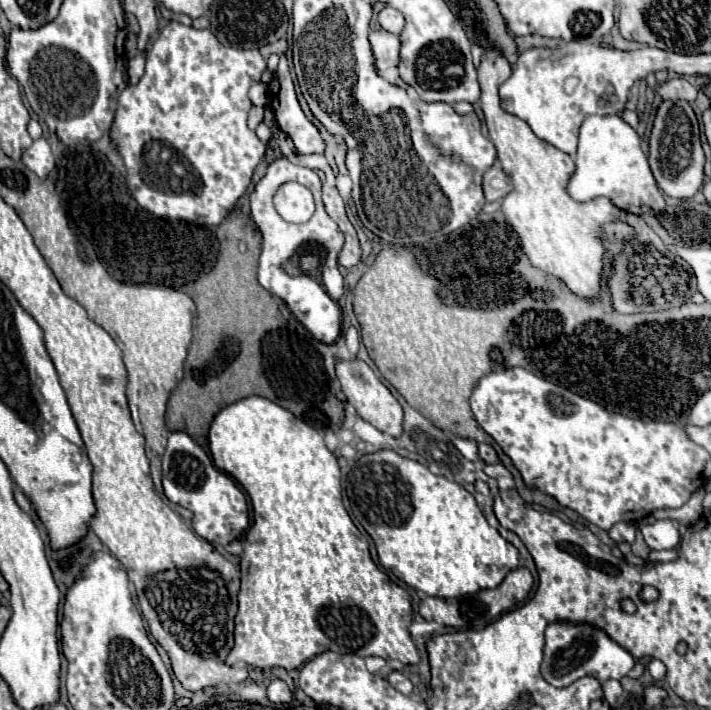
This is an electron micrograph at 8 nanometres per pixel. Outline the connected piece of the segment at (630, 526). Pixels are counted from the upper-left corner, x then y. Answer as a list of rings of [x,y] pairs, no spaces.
[[[616,523],[608,535],[614,539],[614,541],[626,541],[626,543],[632,543],[634,541],[634,533],[636,533],[636,525],[634,523]]]

